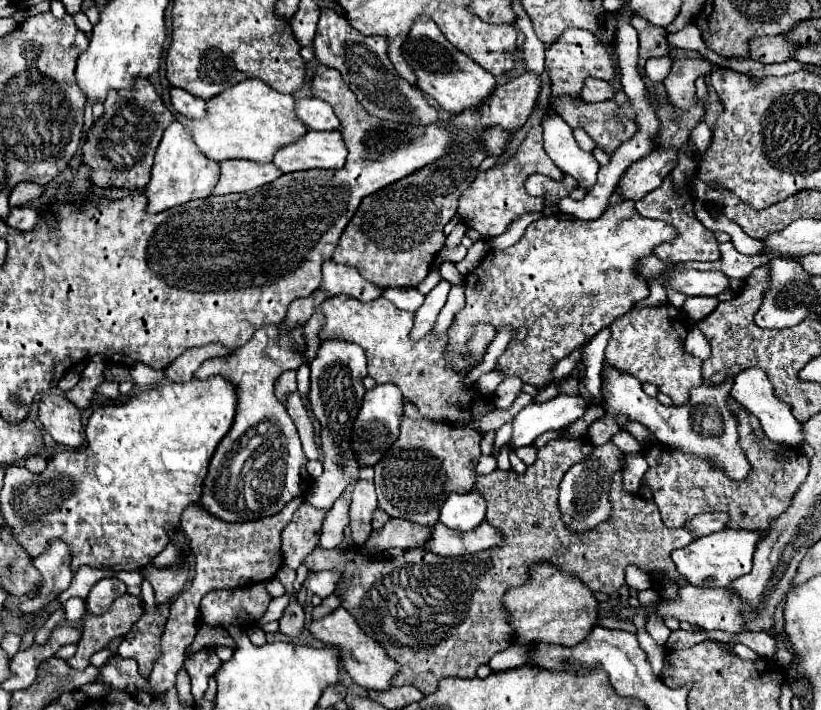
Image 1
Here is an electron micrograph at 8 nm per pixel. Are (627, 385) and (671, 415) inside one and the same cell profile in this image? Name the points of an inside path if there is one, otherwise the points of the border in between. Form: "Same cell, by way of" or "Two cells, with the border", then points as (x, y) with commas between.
Same cell, by way of (638, 407), (674, 438), (684, 427)

